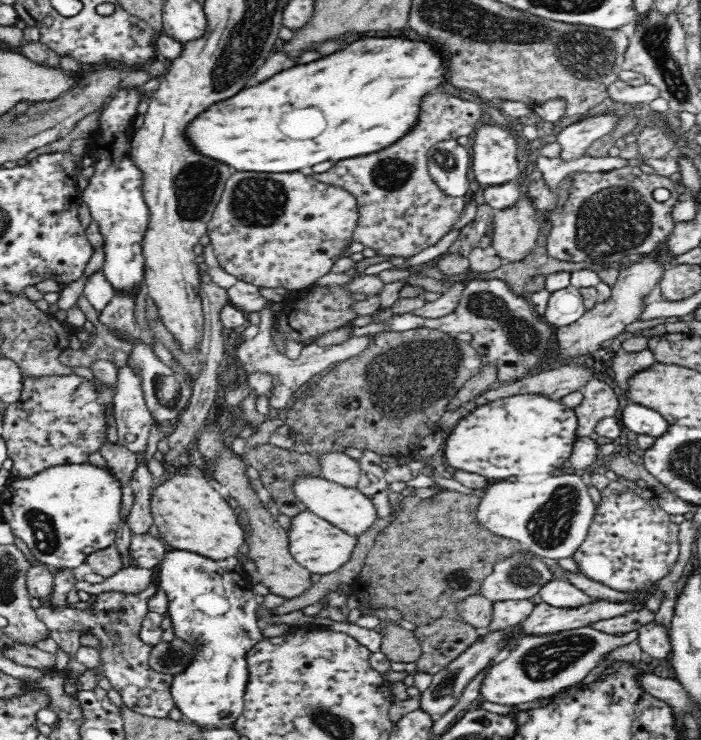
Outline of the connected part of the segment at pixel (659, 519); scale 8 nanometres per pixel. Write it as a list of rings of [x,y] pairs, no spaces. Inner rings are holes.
[[[618,476],[618,480],[610,481],[599,491],[600,498],[598,504],[595,504],[593,521],[589,526],[586,538],[571,557],[582,574],[611,589],[627,593],[650,588],[654,582],[664,578],[670,572],[671,566],[674,566],[674,562],[677,561],[679,525],[672,523],[670,515],[659,508],[657,494],[648,488],[641,488],[635,480]],[[613,491],[620,491],[621,495],[616,498],[612,495]]]

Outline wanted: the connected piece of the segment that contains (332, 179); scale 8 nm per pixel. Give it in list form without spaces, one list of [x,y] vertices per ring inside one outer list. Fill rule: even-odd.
[[[436,91],[435,94],[423,101],[420,106],[420,122],[402,140],[398,140],[390,148],[380,150],[376,154],[338,162],[330,170],[322,172],[322,174],[314,172],[310,176],[322,184],[337,186],[355,198],[358,218],[353,230],[353,242],[358,242],[364,248],[374,250],[376,255],[404,256],[406,258],[416,256],[422,250],[440,242],[442,237],[454,228],[454,224],[463,216],[465,205],[469,200],[469,198],[452,198],[438,188],[429,173],[429,150],[438,142],[455,140],[459,136],[471,137],[473,130],[480,124],[480,114],[478,102],[469,102],[466,98],[462,100],[462,97],[445,96]]]

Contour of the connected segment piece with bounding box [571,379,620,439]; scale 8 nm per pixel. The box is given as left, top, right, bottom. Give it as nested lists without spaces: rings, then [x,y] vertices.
[[[592,379],[580,390],[583,393],[583,400],[578,406],[571,408],[577,420],[576,434],[574,434],[576,439],[589,437],[602,418],[616,416],[620,408],[611,384]]]

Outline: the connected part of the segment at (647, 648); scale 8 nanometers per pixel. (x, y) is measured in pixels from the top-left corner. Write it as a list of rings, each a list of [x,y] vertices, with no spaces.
[[[654,620],[639,628],[639,645],[652,663],[663,662],[672,653],[670,631]]]

